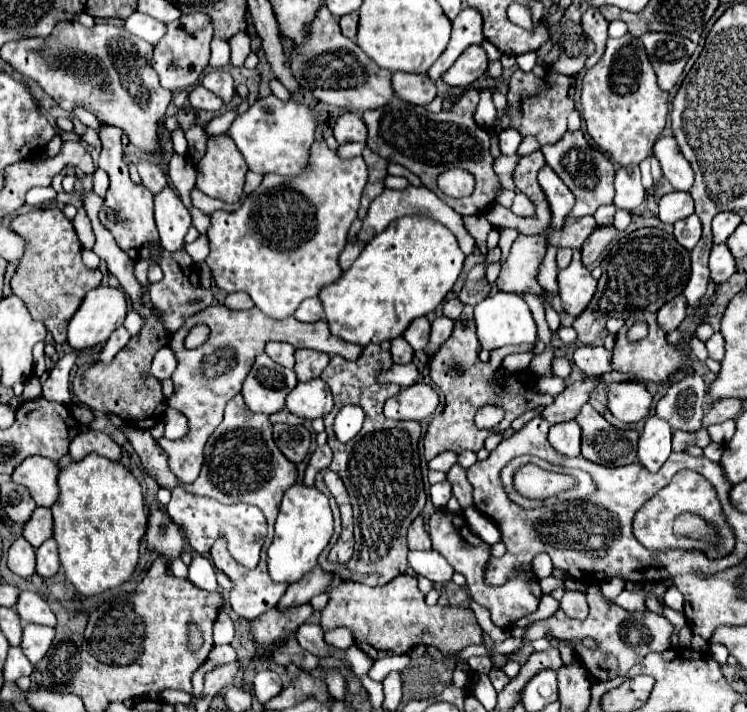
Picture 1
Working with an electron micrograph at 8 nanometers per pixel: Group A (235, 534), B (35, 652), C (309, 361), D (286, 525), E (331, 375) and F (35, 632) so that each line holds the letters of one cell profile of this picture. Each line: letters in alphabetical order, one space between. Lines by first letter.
A
B F
C
D
E

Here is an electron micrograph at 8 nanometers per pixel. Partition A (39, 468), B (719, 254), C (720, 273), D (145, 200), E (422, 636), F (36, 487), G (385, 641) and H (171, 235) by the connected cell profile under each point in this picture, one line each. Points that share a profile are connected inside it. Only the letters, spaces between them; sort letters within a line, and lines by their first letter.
A F
B C
D
E G
H

